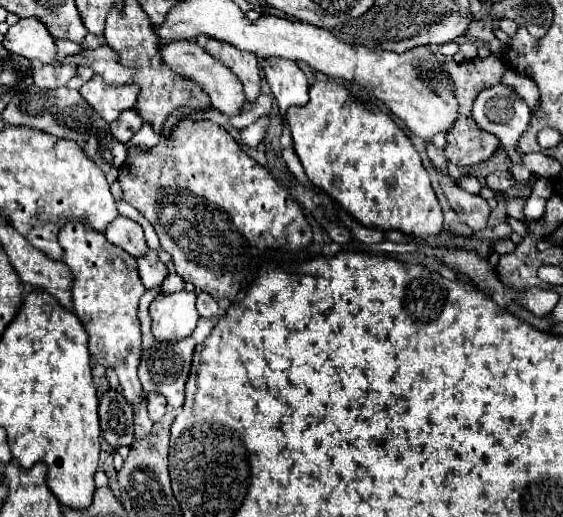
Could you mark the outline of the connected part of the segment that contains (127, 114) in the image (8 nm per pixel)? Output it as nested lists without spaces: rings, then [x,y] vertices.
[[[129,109],[129,111],[123,111],[121,117],[109,125],[109,129],[117,141],[127,143],[141,129],[141,125],[143,125],[143,121],[141,121],[139,113],[135,113],[135,109]]]

